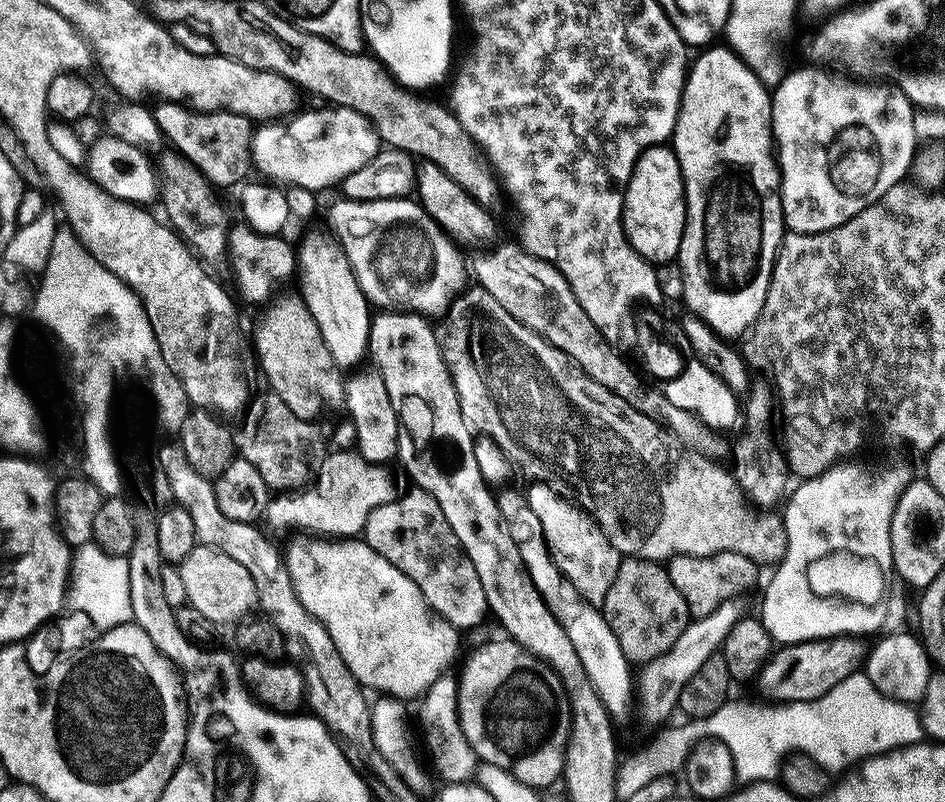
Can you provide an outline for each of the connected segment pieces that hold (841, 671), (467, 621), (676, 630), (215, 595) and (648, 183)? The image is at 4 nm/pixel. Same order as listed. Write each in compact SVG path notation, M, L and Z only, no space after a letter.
M846 635L827 640L807 640L801 644L781 647L780 654L778 652L760 674L758 685L768 695L765 697L778 702L822 698L822 694L826 694L826 690L834 690L834 686L838 686L842 678L861 671L866 660L864 642L863 639Z
M411 491L397 500L390 501L389 504L388 501L381 502L377 508L373 508L364 524L362 539L378 554L382 554L386 562L402 570L402 574L406 574L415 582L418 590L422 590L429 609L439 619L449 620L457 630L476 628L483 622L484 616L489 615L486 590L482 590L482 578L478 578L478 570L474 570L474 566L465 556L450 522L446 520L446 514L442 512L442 506L438 506L438 502L429 492Z
M641 556L621 559L618 574L614 574L610 590L606 590L602 611L610 630L614 630L614 638L618 638L618 646L622 646L622 654L630 662L638 660L640 664L666 654L690 622L686 598L670 582L667 567Z
M197 546L186 554L183 564L179 565L181 580L185 584L187 603L200 616L213 620L216 624L232 624L243 621L251 608L257 607L254 578L234 558L216 551L211 546Z
M653 146L638 157L624 189L624 235L630 246L643 260L661 266L680 255L684 233L684 219L688 207L684 205L684 179L675 152L668 146Z

